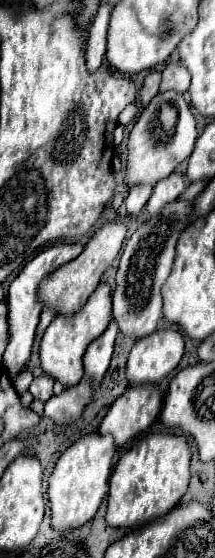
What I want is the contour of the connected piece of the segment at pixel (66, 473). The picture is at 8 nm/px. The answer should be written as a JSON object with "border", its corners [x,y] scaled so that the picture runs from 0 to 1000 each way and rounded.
{"border":[[[423,774],[377,781],[358,792],[340,792],[340,799],[321,799],[274,817],[256,842],[228,857],[228,878],[219,878],[228,907],[237,907],[237,943],[256,950],[367,946],[442,925],[507,875],[535,806],[544,799],[526,792],[526,781]]]}

